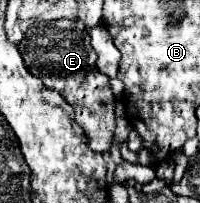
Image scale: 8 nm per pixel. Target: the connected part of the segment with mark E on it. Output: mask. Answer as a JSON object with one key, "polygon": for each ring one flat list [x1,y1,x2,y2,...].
{"polygon":[[36,19,32,27,24,31,24,39,18,45,26,67,32,75,40,77,44,85,56,93,60,93,72,107,74,119,84,129,90,139,90,149,98,153,108,153,114,145,114,93,110,89,110,79,96,69,96,51,90,45,88,31,72,29,64,31,56,25,50,25,42,19]]}

